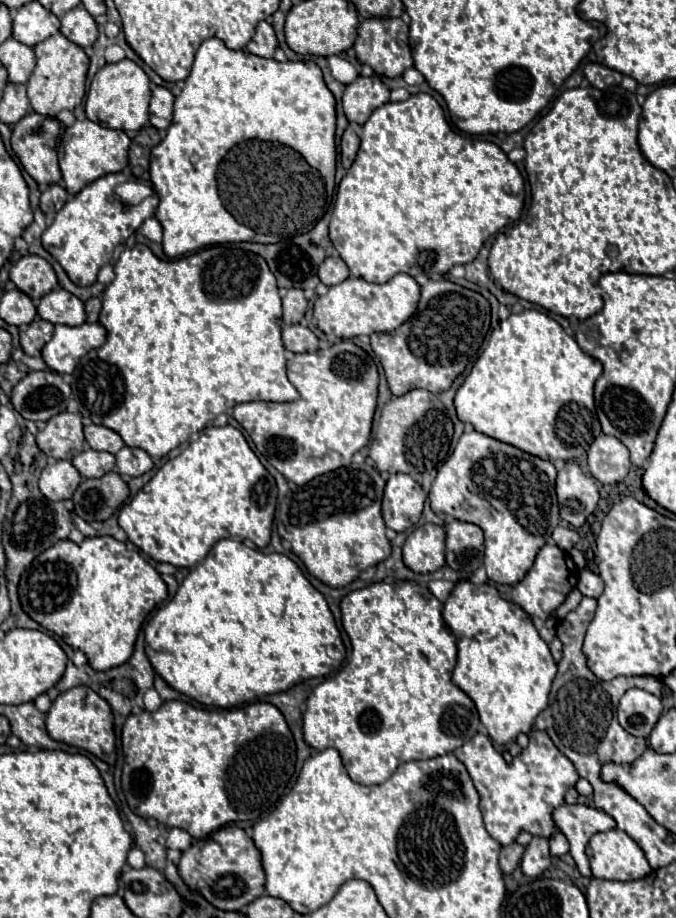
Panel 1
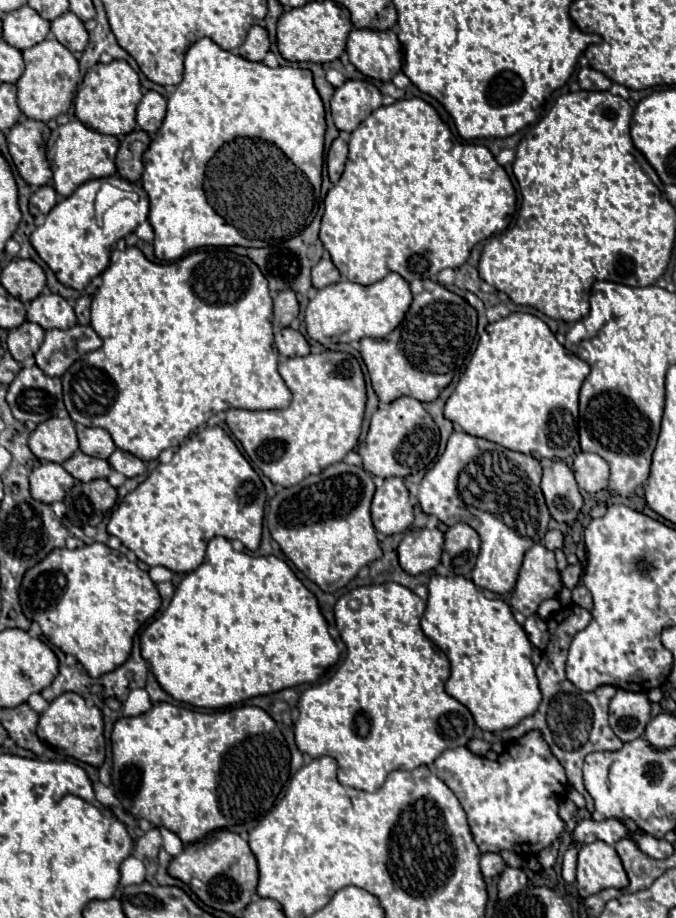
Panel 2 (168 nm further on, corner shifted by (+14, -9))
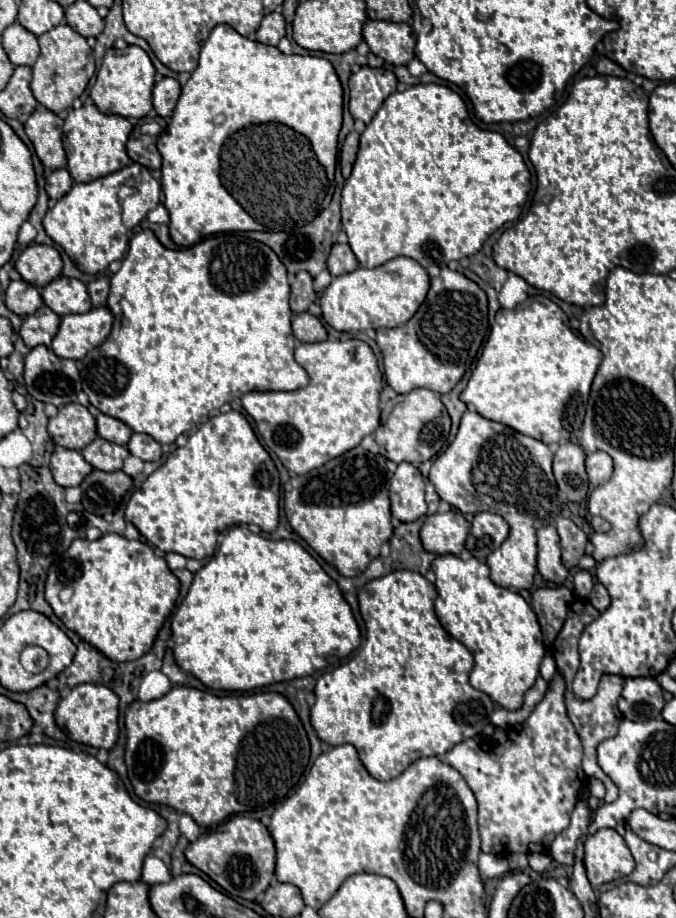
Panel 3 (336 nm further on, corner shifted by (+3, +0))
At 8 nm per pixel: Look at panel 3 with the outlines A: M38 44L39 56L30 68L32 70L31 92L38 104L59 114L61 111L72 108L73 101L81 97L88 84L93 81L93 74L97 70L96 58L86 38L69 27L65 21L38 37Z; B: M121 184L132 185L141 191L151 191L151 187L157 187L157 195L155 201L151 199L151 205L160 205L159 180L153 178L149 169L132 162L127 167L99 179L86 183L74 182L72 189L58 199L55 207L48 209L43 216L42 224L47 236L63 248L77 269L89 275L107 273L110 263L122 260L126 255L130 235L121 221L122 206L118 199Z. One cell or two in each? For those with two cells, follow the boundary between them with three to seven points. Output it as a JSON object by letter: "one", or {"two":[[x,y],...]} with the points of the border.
{"A":"one","B":"one"}

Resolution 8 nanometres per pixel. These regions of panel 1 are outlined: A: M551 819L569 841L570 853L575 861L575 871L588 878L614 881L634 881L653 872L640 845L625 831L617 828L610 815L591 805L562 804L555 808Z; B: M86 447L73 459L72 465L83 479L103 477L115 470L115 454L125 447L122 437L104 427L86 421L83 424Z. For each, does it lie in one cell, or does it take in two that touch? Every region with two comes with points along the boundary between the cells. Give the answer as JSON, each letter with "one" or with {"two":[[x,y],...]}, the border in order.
{"A":{"two":[[616,828],[612,827],[605,831],[597,832],[585,846],[584,854],[592,877]]},"B":{"two":[[86,447],[111,452],[114,455]]}}

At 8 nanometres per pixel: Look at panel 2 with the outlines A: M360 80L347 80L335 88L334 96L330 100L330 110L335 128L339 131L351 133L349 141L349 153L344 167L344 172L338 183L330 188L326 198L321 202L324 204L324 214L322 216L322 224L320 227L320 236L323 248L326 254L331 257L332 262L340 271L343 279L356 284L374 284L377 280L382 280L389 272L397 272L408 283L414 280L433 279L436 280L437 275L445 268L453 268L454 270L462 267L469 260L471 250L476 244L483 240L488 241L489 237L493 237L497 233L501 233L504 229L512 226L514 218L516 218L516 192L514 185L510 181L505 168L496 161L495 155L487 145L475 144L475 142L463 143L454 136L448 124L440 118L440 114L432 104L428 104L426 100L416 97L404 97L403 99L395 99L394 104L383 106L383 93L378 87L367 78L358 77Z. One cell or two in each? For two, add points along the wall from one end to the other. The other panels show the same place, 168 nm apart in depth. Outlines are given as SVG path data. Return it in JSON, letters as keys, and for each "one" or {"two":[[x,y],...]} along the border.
{"A":{"two":[[382,105],[374,109],[350,132]]}}

